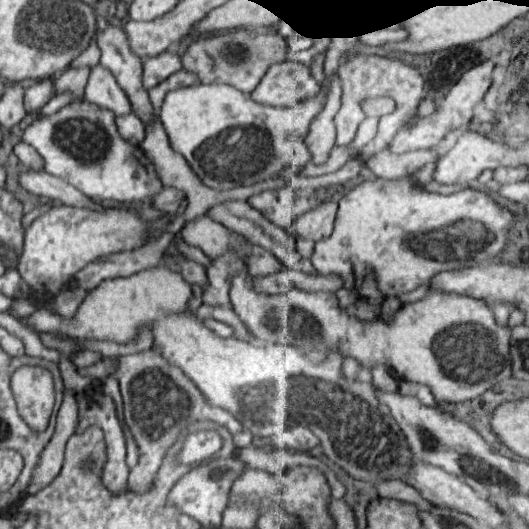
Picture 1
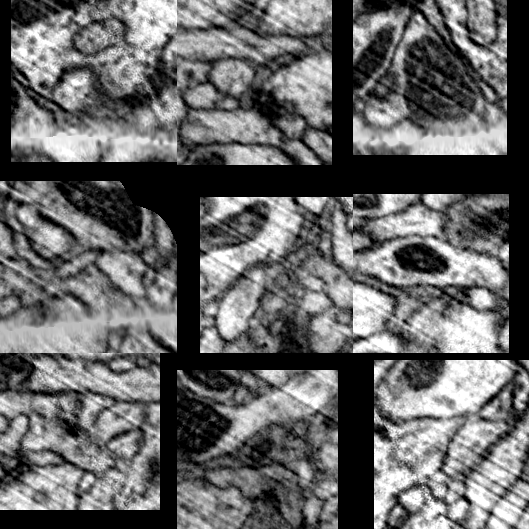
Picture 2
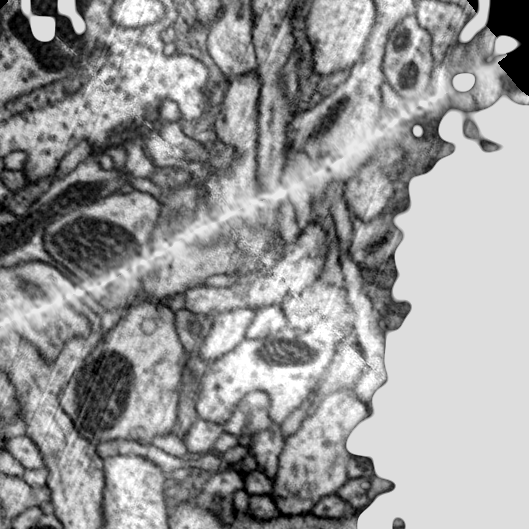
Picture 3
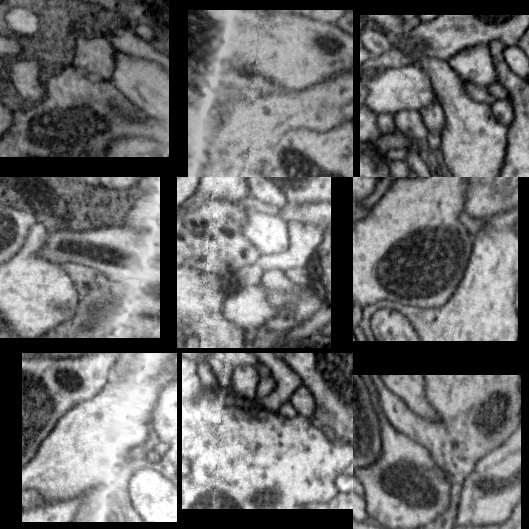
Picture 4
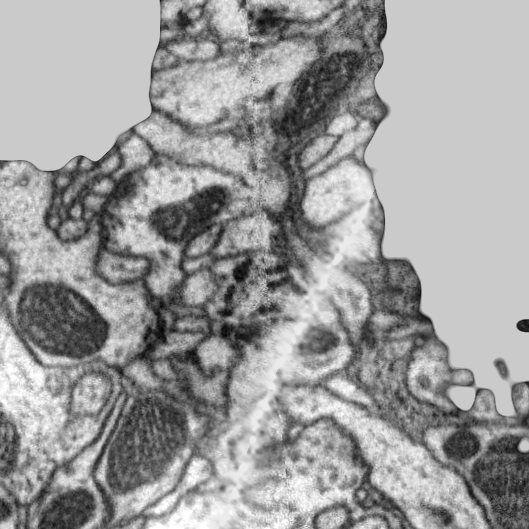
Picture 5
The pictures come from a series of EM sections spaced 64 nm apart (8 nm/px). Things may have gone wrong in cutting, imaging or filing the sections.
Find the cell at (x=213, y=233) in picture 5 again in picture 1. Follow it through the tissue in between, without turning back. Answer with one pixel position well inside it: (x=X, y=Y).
(x=262, y=263)

